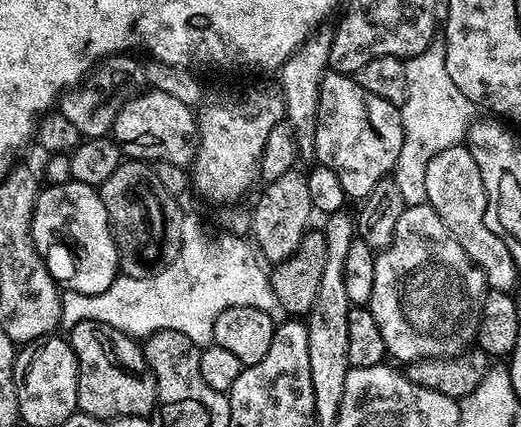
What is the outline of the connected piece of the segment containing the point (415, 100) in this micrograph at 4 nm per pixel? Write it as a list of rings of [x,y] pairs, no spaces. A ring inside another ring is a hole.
[[[434,40],[420,54],[406,61],[406,100],[400,107],[404,143],[402,152],[398,152],[398,160],[394,177],[402,192],[406,206],[422,206],[427,203],[426,168],[438,152],[446,152],[446,148],[454,148],[465,141],[468,127],[473,121],[473,103],[450,80],[450,72],[446,72],[446,52],[443,41]]]

